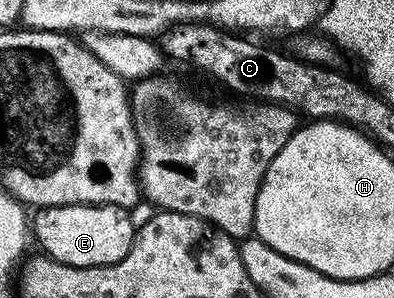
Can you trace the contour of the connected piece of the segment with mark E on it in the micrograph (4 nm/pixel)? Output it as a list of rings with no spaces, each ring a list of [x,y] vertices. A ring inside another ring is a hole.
[[[62,204],[56,208],[41,208],[33,216],[33,236],[39,239],[44,253],[52,260],[68,264],[74,268],[92,268],[116,264],[129,254],[131,245],[135,243],[137,231],[136,221],[131,221],[132,213],[125,208],[118,208],[112,204]]]

